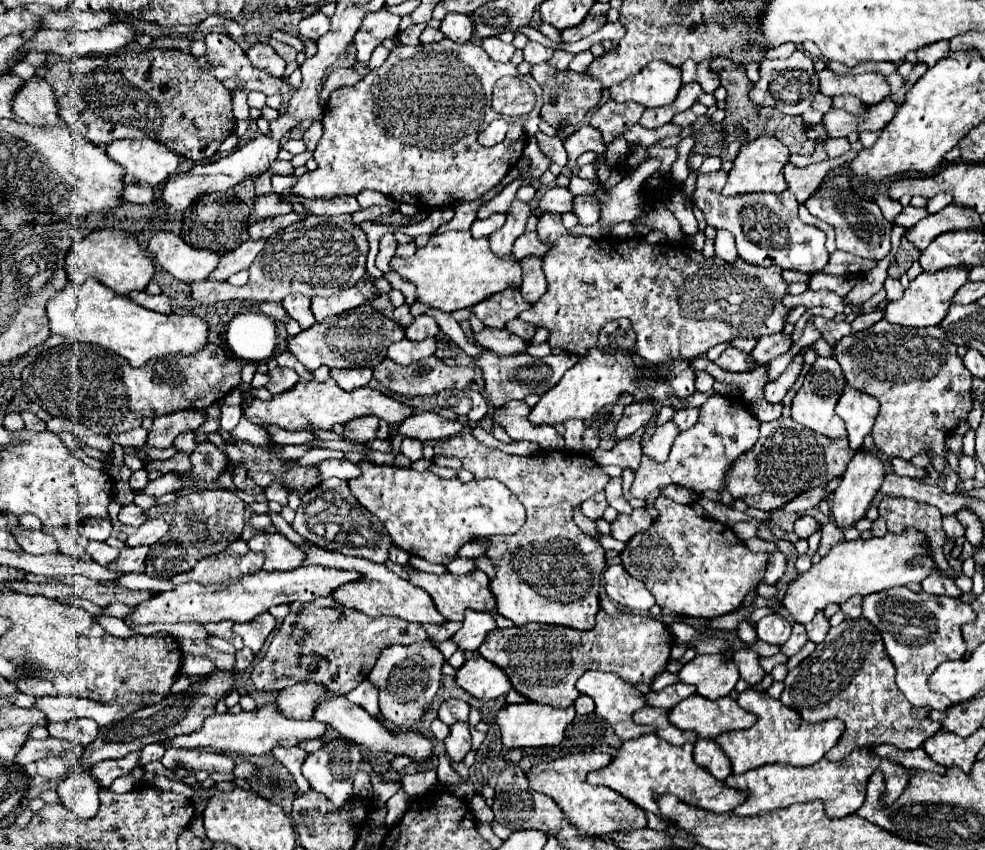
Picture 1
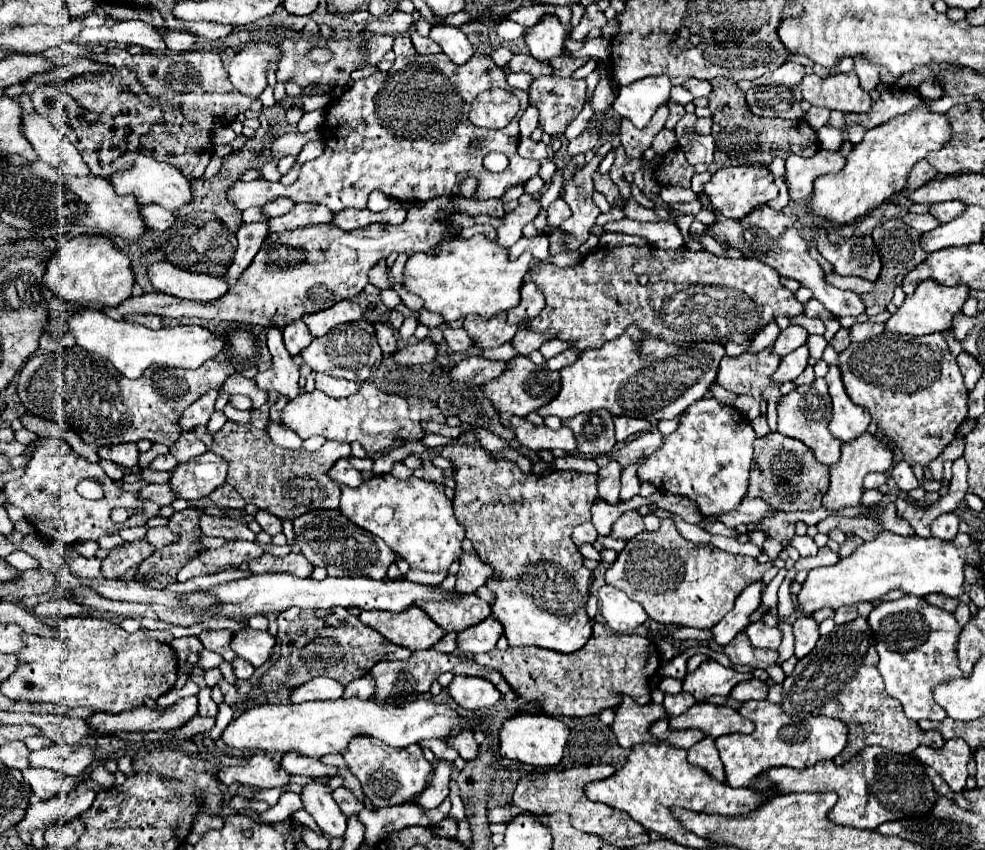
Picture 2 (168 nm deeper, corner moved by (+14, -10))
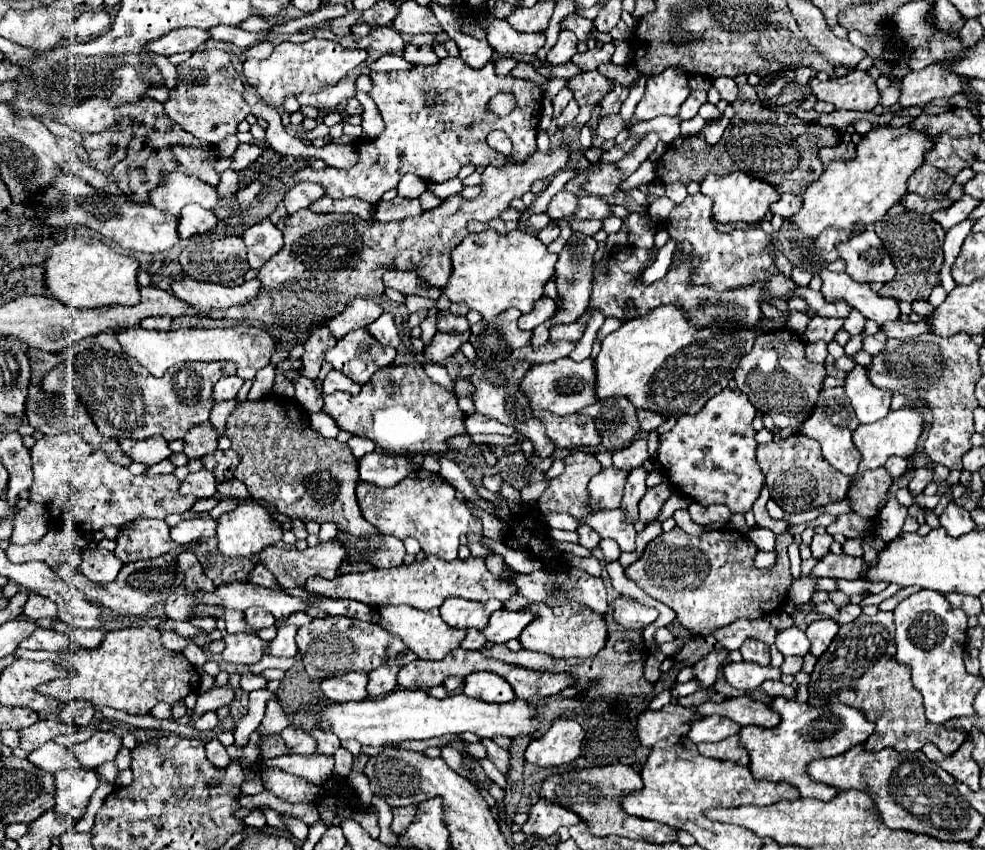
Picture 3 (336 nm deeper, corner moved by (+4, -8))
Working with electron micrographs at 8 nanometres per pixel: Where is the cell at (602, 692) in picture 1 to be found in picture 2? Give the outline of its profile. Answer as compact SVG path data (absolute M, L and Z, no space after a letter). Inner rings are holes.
M622 698L622 702L616 708L616 718L610 730L622 748L632 748L634 744L654 742L654 738L648 734L648 726L664 716L666 712L662 704L650 702L646 706L638 706L630 698Z

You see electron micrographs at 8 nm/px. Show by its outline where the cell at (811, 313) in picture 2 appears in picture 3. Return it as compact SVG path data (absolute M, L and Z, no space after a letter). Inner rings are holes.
M852 310L850 316L844 320L844 330L850 332L852 336L856 336L856 334L860 334L864 330L864 322L866 322L864 316L860 316L860 312Z

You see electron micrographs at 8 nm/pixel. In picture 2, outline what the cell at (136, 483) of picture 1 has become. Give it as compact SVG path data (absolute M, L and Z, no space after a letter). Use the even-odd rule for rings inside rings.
M148 484L144 486L140 492L138 492L138 498L142 500L150 500L150 502L156 502L158 506L166 506L170 504L174 498L174 492L168 484Z

